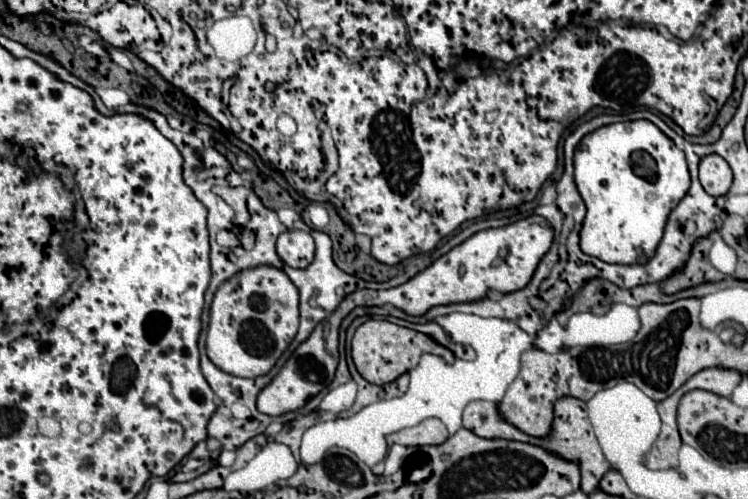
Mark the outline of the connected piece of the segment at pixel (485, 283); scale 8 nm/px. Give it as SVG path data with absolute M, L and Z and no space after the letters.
M530 215L506 227L478 231L404 285L386 291L368 291L368 307L384 307L390 303L408 315L420 317L438 305L472 303L476 299L484 299L492 289L500 293L520 291L530 283L540 259L550 249L552 239L554 231L550 223L540 215Z

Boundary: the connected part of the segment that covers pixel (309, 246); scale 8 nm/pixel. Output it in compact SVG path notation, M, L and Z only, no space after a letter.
M288 229L278 237L276 243L278 257L288 265L296 269L304 269L314 259L314 239L306 231L294 231Z

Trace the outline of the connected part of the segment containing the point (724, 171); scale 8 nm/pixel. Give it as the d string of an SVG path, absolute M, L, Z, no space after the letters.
M706 155L700 161L700 183L712 197L722 197L732 185L732 169L720 155Z

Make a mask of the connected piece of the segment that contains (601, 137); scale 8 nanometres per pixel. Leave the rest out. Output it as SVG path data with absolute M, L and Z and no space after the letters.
M626 121L586 135L574 153L574 179L588 213L580 247L604 263L644 265L656 253L668 215L690 189L684 153L650 121Z

